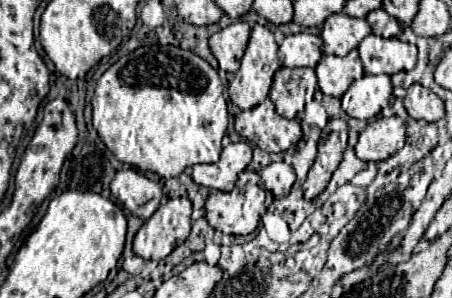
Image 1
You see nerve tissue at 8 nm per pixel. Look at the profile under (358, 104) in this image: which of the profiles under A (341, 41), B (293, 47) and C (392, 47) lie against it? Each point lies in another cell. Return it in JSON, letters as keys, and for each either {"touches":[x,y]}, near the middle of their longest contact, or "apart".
{"A":"apart","B":"apart","C":{"touches":[377,74]}}

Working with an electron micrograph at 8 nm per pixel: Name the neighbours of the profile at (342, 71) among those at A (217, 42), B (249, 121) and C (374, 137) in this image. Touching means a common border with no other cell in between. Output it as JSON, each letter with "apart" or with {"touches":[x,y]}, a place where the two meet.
{"A":"apart","B":"apart","C":"apart"}

